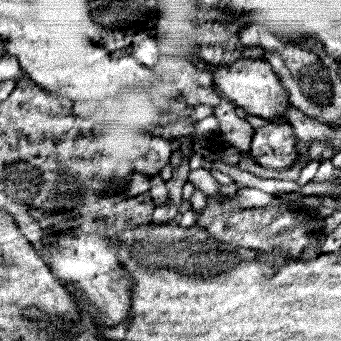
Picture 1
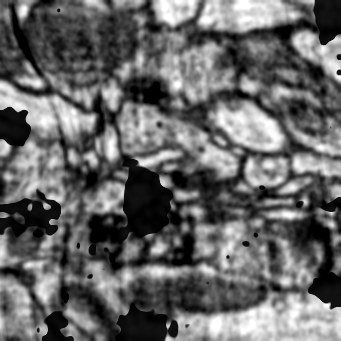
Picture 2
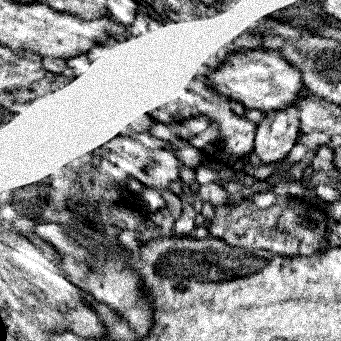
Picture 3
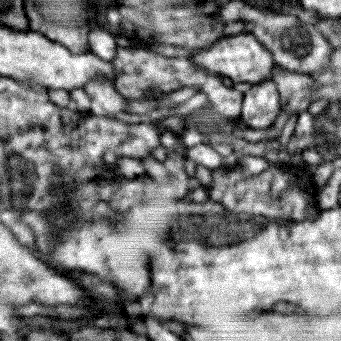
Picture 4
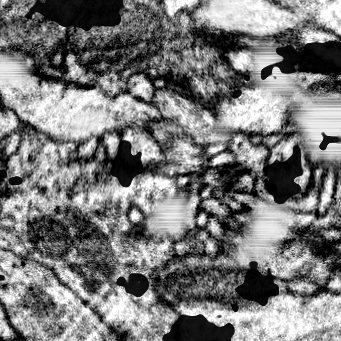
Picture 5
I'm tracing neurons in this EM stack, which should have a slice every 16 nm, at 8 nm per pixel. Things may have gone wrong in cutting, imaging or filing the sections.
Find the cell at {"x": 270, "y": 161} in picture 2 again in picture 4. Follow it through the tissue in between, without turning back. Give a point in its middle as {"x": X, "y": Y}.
{"x": 261, "y": 108}

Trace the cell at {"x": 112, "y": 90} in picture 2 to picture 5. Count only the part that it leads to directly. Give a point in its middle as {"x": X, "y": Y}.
{"x": 141, "y": 88}

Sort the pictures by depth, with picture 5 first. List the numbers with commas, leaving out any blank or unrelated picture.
5, 1, 4, 3, 2

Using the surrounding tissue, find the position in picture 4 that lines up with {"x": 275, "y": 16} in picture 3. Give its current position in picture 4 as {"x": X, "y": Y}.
{"x": 248, "y": 1}

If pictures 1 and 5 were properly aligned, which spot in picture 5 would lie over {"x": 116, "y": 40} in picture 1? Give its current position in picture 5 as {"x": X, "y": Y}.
{"x": 112, "y": 80}

